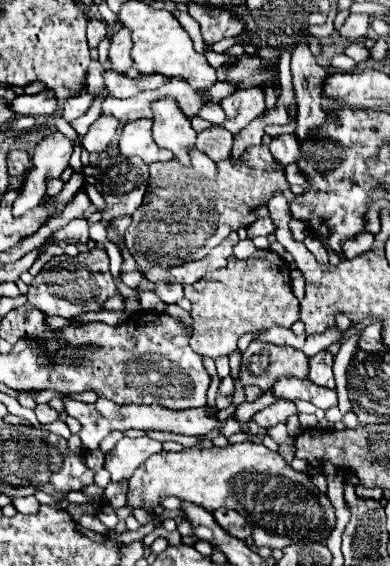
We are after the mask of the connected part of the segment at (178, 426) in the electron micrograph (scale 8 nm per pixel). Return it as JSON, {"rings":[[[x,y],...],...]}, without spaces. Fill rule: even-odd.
{"rings":[[[65,399],[65,411],[75,417],[81,423],[79,437],[83,445],[89,451],[99,449],[99,443],[111,433],[111,431],[127,431],[127,429],[159,429],[159,431],[169,431],[169,433],[183,433],[183,435],[207,435],[213,429],[219,429],[225,437],[231,437],[233,433],[241,431],[239,421],[235,419],[235,413],[231,413],[225,423],[217,419],[217,411],[209,413],[209,407],[199,407],[199,409],[185,409],[185,411],[173,411],[161,405],[117,405],[109,399],[97,399],[97,403],[87,405],[79,403],[73,399]]]}

